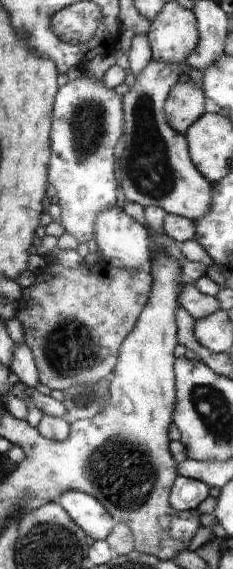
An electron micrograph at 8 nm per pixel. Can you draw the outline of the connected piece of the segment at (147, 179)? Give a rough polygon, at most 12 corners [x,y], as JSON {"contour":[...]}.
{"contour":[[179,64],[122,99],[127,202],[199,220],[213,186],[164,110]]}

